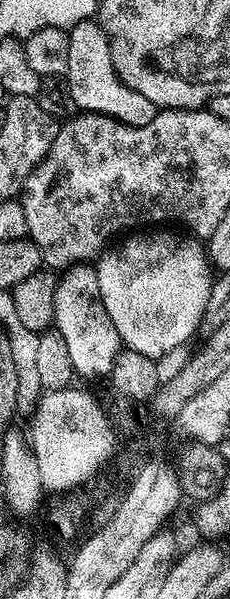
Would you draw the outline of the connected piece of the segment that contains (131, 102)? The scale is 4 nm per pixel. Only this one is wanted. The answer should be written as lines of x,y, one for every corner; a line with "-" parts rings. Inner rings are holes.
95,19
83,20
67,29
70,58
66,87
70,98
74,98
80,112
97,112
103,116
113,116
126,126
150,126
158,111
150,98
145,98
126,85
114,83
112,59
108,50
108,39
-
112,84
114,85
112,88

